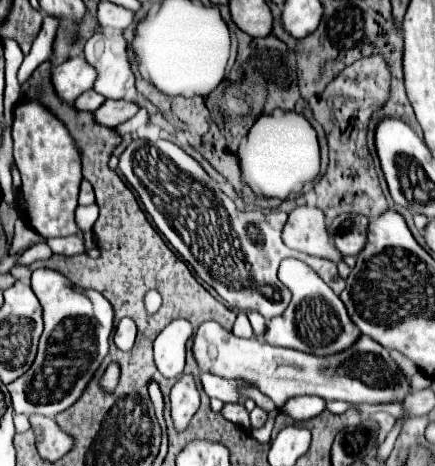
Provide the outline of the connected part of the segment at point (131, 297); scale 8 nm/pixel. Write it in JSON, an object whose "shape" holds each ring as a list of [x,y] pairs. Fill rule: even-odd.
{"shape":[[[49,61],[43,62],[43,64],[39,64],[37,68],[35,68],[35,72],[31,74],[31,78],[21,86],[21,100],[31,100],[31,98],[39,98],[41,100],[41,104],[47,108],[47,110],[51,110],[65,126],[67,126],[67,130],[69,130],[69,134],[73,136],[73,140],[75,140],[75,146],[77,146],[77,150],[79,150],[79,154],[81,154],[81,162],[83,162],[83,176],[93,184],[93,188],[95,188],[95,196],[97,196],[97,206],[99,206],[99,218],[97,218],[97,222],[95,222],[95,234],[97,234],[97,240],[101,242],[101,254],[99,254],[99,258],[89,258],[89,256],[53,256],[51,260],[45,260],[45,262],[35,262],[35,264],[29,264],[29,268],[31,270],[37,270],[37,268],[51,268],[51,270],[57,270],[59,274],[63,274],[65,278],[69,278],[77,288],[81,288],[81,290],[97,290],[97,292],[101,292],[109,302],[111,302],[111,306],[113,306],[113,316],[115,316],[115,324],[123,318],[123,316],[129,316],[135,324],[137,324],[137,340],[135,340],[135,346],[133,346],[133,350],[127,354],[127,352],[121,352],[121,350],[117,350],[117,346],[113,344],[113,340],[111,340],[111,344],[109,344],[109,354],[107,354],[107,358],[103,360],[103,364],[107,366],[109,362],[117,362],[119,366],[121,366],[121,382],[127,382],[127,378],[131,380],[131,384],[137,384],[137,378],[143,378],[143,374],[159,374],[157,372],[157,368],[155,368],[155,362],[153,362],[153,340],[157,338],[157,334],[169,324],[169,322],[173,322],[175,318],[185,318],[185,320],[189,320],[195,328],[201,324],[201,322],[205,322],[205,320],[215,320],[215,322],[219,322],[223,328],[227,328],[227,330],[231,330],[233,328],[233,322],[235,322],[235,316],[237,316],[237,312],[235,310],[231,310],[231,308],[227,308],[227,306],[223,306],[219,300],[215,300],[197,280],[195,280],[195,276],[191,274],[191,270],[187,268],[187,264],[165,244],[165,240],[159,236],[159,232],[147,222],[147,218],[145,218],[145,212],[139,208],[139,204],[137,204],[137,200],[135,200],[135,196],[133,196],[133,192],[123,184],[123,180],[119,178],[119,174],[117,172],[113,172],[113,170],[109,170],[109,166],[107,166],[107,162],[109,162],[109,156],[111,156],[111,152],[113,152],[113,148],[121,142],[121,138],[111,130],[111,128],[105,128],[105,126],[97,126],[97,122],[93,122],[93,114],[77,114],[77,110],[69,110],[69,104],[65,104],[65,102],[61,102],[57,96],[55,96],[55,90],[53,85],[51,84],[51,64]],[[149,288],[157,288],[159,292],[161,292],[161,296],[163,296],[163,306],[159,308],[159,312],[155,314],[155,316],[147,316],[147,312],[145,312],[145,306],[143,306],[143,296],[145,296],[145,292],[149,290]]]}

